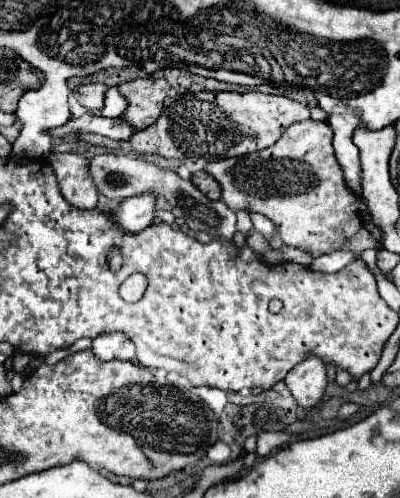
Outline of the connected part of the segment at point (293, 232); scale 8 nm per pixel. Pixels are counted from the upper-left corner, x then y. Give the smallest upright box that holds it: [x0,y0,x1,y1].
[204,120,384,258]

